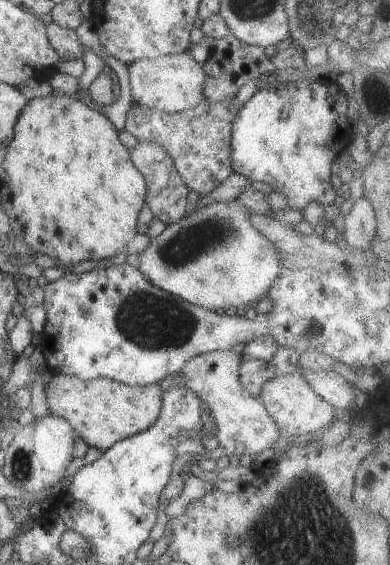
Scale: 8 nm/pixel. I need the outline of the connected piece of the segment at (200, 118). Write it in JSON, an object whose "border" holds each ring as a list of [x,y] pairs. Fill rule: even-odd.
{"border":[[[226,97],[220,103],[210,102],[203,98],[194,108],[179,111],[178,113],[165,113],[156,109],[148,109],[132,104],[127,110],[123,128],[138,141],[158,143],[165,148],[172,159],[179,177],[184,181],[186,188],[193,190],[199,197],[206,196],[215,186],[226,180],[233,172],[231,165],[231,124],[234,113],[229,106],[231,98]]]}

